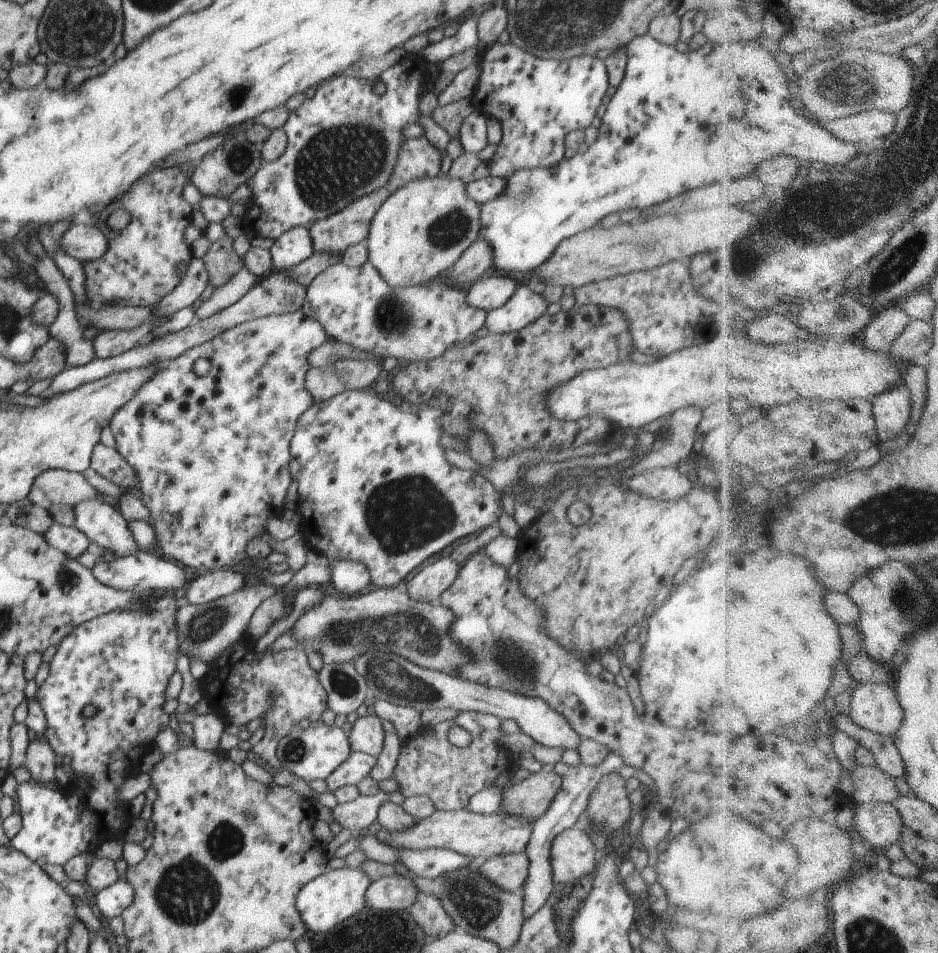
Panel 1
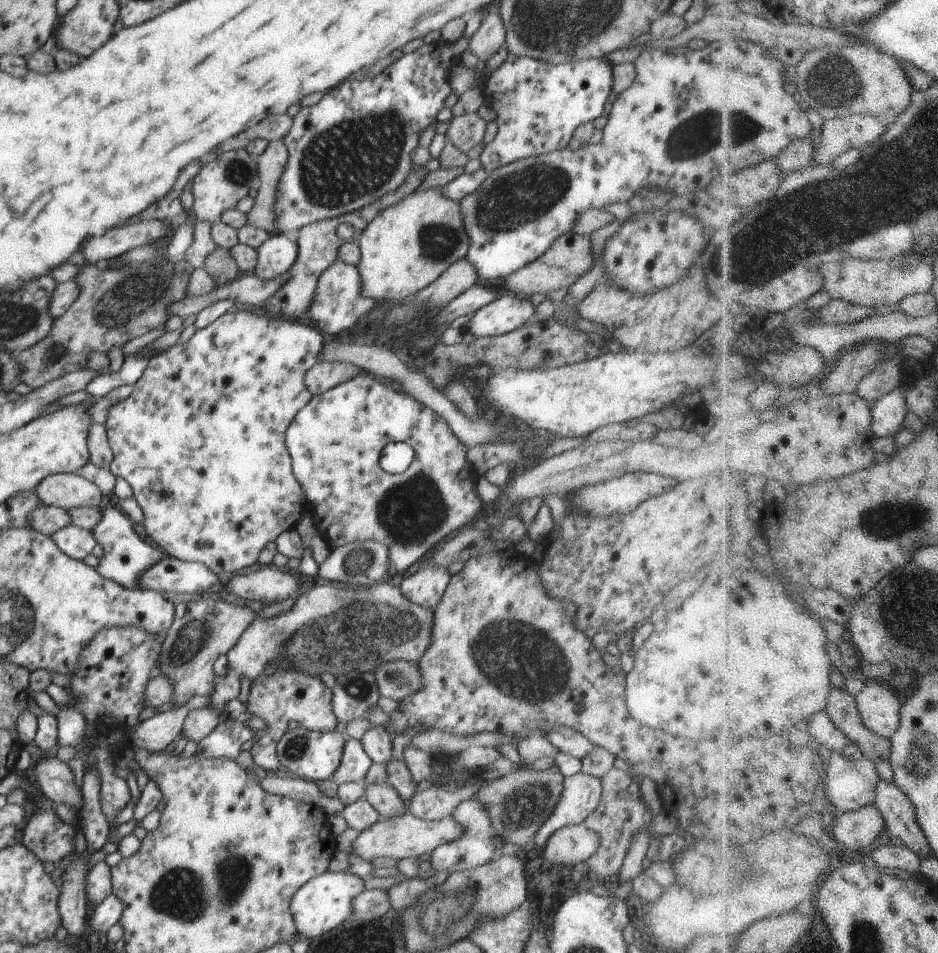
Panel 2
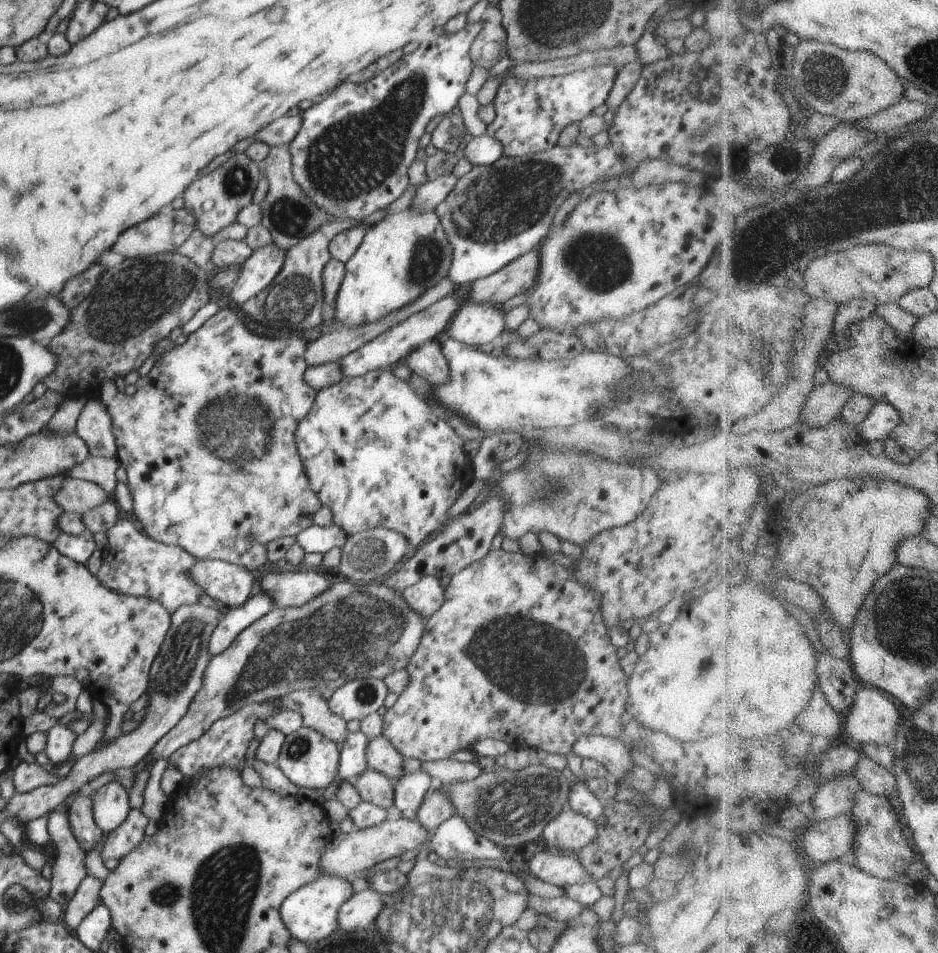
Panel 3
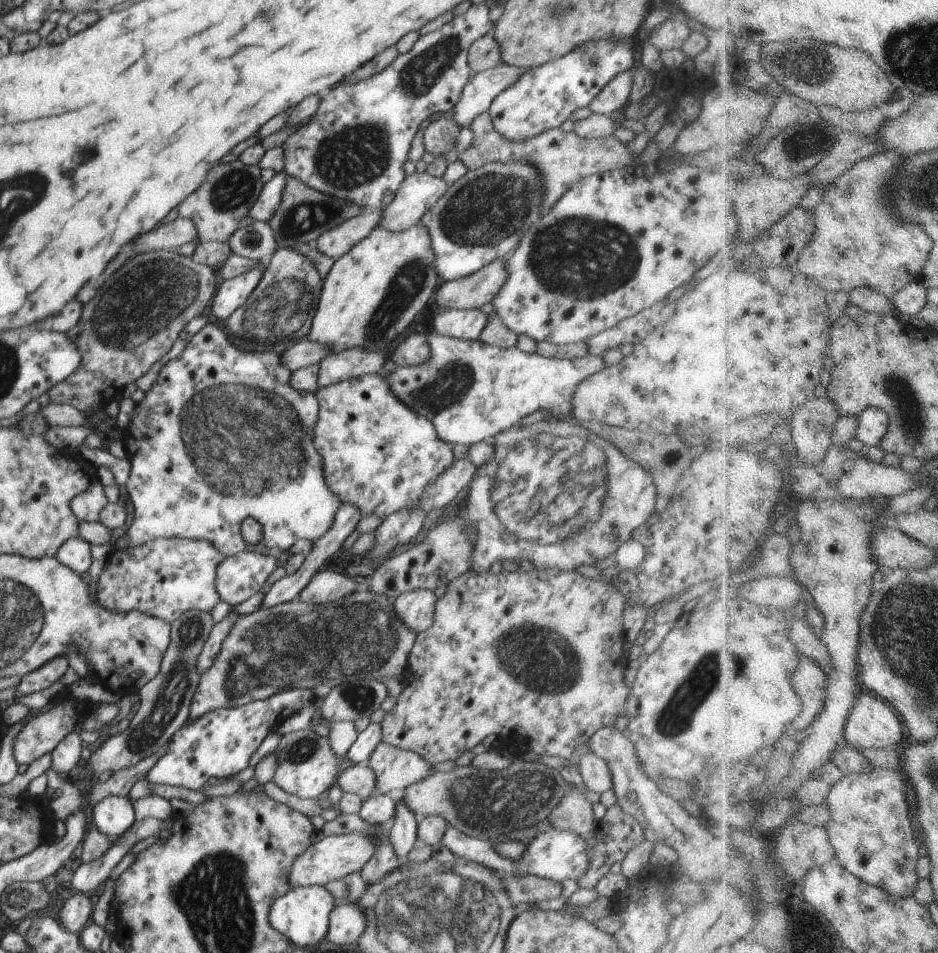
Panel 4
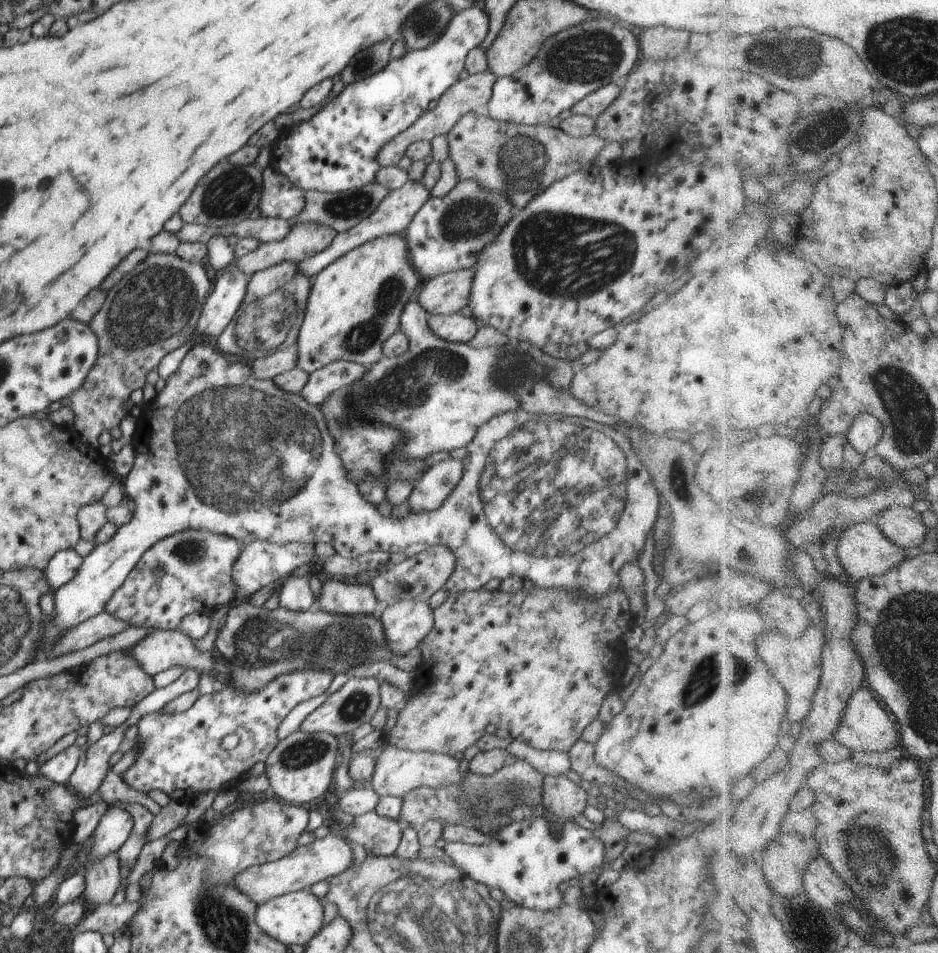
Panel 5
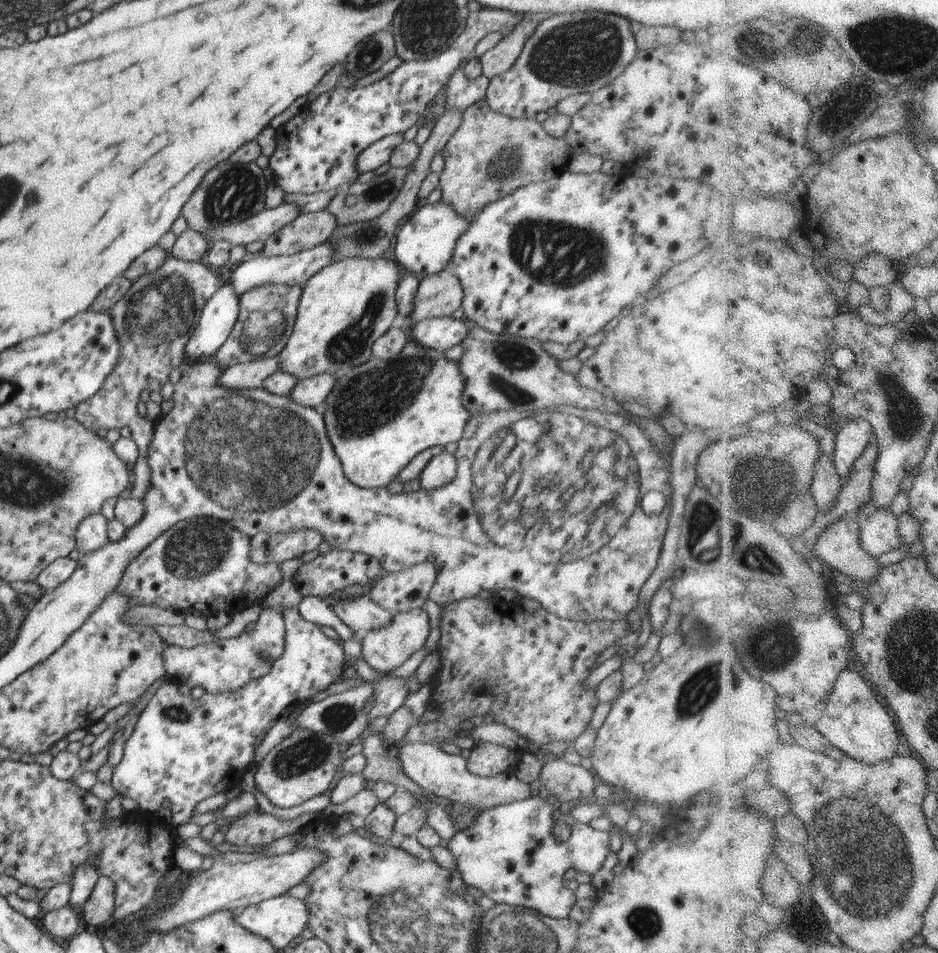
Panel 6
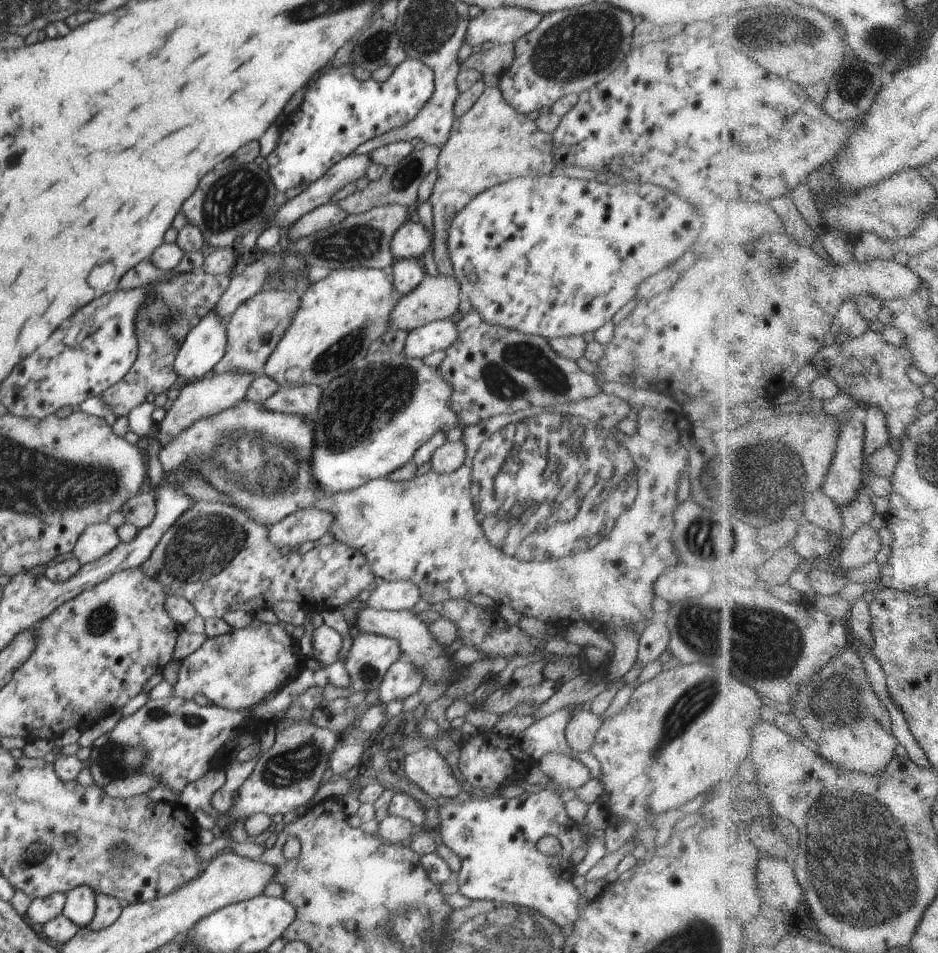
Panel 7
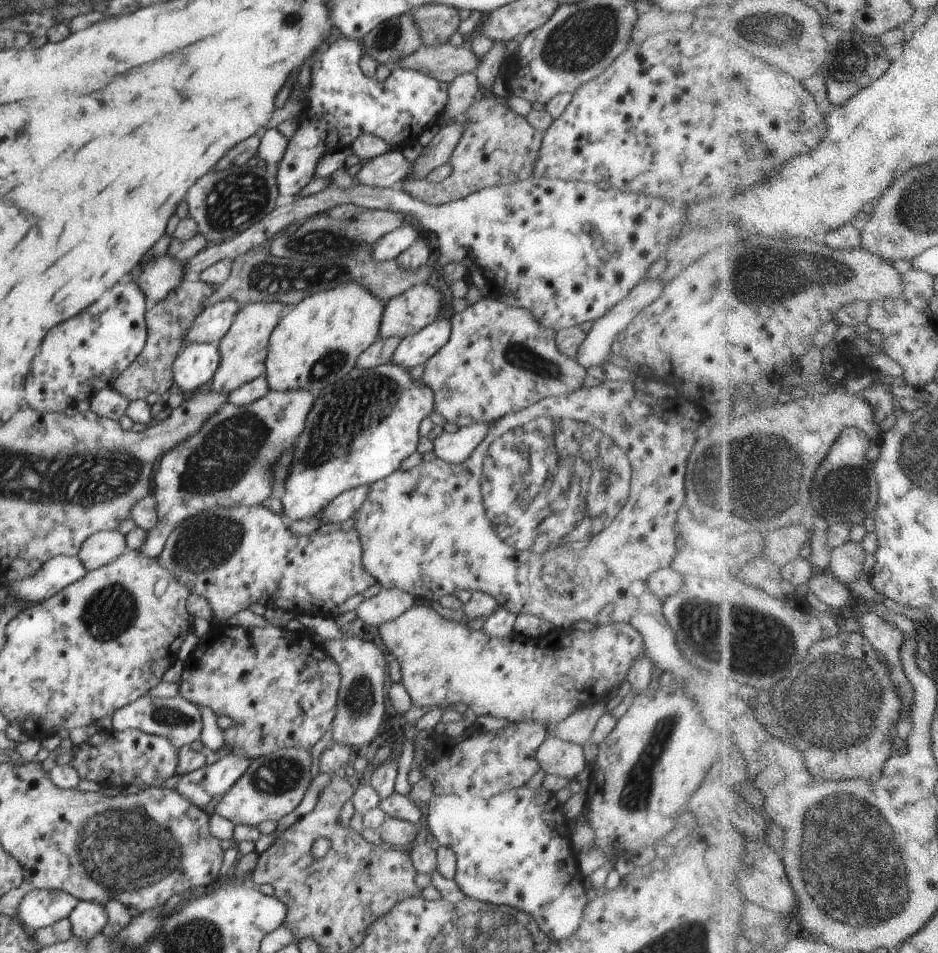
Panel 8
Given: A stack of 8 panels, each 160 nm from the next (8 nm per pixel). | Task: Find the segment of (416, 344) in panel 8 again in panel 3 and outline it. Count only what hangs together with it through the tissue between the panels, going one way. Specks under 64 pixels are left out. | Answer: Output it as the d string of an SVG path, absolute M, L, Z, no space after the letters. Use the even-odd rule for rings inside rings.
M466 302L451 322L448 334L460 343L468 346L497 343L505 330L505 312L497 305Z

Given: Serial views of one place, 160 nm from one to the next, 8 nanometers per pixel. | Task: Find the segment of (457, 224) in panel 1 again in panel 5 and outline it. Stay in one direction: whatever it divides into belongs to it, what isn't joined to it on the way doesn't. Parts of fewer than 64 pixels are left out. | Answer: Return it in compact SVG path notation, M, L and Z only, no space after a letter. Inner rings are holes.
M384 235L371 241L361 244L358 248L349 250L344 253L340 258L337 258L332 264L325 266L314 278L312 278L312 288L309 294L309 299L307 302L307 309L305 310L305 317L303 323L301 324L299 335L297 338L297 351L298 360L297 366L308 374L330 364L331 362L337 360L352 361L361 365L364 365L367 369L371 369L380 359L384 359L383 356L383 344L391 337L393 334L399 331L401 314L403 313L404 307L414 298L419 289L423 285L423 278L418 274L417 270L413 267L411 263L411 258L409 257L409 244L407 243L407 238L401 235Z

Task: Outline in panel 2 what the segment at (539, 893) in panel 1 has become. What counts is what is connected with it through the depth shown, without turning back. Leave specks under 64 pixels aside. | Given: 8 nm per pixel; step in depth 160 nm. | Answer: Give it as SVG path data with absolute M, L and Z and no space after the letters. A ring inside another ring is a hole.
M582 771L565 777L558 804L534 835L535 849L542 851L558 829L582 823L599 805L601 794L599 778Z

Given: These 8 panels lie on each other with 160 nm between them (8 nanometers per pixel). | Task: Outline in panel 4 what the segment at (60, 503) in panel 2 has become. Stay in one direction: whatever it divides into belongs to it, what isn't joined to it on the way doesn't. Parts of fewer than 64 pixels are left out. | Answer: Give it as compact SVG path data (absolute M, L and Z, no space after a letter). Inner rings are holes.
M96 480L84 492L72 498L69 507L79 521L99 520L100 511L108 503L104 492L105 487L102 486L100 480Z

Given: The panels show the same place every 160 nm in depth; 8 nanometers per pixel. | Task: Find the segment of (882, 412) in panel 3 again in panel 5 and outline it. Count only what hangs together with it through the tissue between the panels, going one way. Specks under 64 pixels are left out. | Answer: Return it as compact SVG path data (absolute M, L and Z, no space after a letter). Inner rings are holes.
M864 413L853 419L850 425L850 444L866 456L875 453L885 435L885 424L879 416Z

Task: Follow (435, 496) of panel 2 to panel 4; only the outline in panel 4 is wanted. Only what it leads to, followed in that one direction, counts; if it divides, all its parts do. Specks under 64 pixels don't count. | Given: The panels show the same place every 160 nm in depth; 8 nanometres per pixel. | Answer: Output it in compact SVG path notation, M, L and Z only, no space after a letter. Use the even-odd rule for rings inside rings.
M370 373L355 379L348 379L336 384L331 384L327 387L320 387L315 392L318 402L319 411L315 425L313 426L313 438L312 442L315 449L319 452L319 455L323 460L323 473L324 478L328 485L328 490L331 490L339 499L341 504L349 504L355 506L356 509L361 511L361 516L365 517L368 514L374 514L374 516L380 516L382 519L386 519L387 516L394 514L395 512L406 509L412 511L416 509L427 490L427 486L433 483L444 471L447 471L452 463L455 461L452 453L453 446L446 441L443 441L433 427L433 424L425 416L418 414L415 410L407 407L394 393L392 389L389 389L389 384L383 374Z

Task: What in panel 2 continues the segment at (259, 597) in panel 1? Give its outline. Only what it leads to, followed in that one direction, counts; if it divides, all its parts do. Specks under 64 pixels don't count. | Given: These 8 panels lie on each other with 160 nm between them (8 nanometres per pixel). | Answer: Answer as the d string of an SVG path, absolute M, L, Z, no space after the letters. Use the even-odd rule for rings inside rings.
M208 596L175 605L172 626L162 638L158 672L174 683L172 703L180 708L194 695L210 696L213 693L217 683L212 669L214 662L218 656L227 654L255 618L256 612L249 604L238 606L221 597Z

